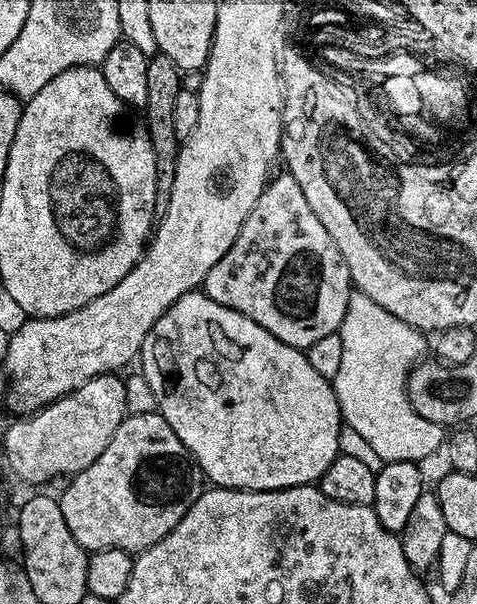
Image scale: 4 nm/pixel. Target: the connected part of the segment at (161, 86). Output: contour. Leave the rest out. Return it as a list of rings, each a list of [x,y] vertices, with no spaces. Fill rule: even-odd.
[[[157,52],[147,58],[147,97],[141,117],[147,120],[145,132],[149,143],[153,147],[153,163],[157,167],[157,190],[154,192],[154,217],[156,222],[163,221],[169,208],[173,193],[173,179],[177,171],[177,155],[181,144],[177,130],[173,124],[173,111],[176,106],[177,95],[181,88],[181,70],[169,55]]]

